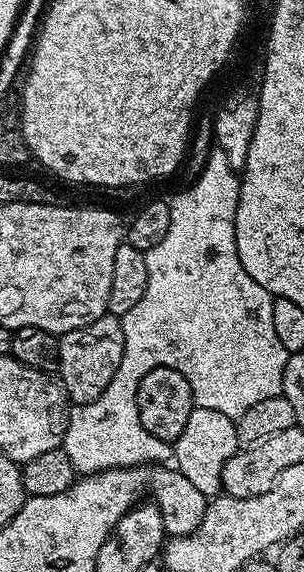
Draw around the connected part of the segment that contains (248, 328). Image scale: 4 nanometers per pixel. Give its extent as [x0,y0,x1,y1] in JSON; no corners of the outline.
[62,148,288,475]

